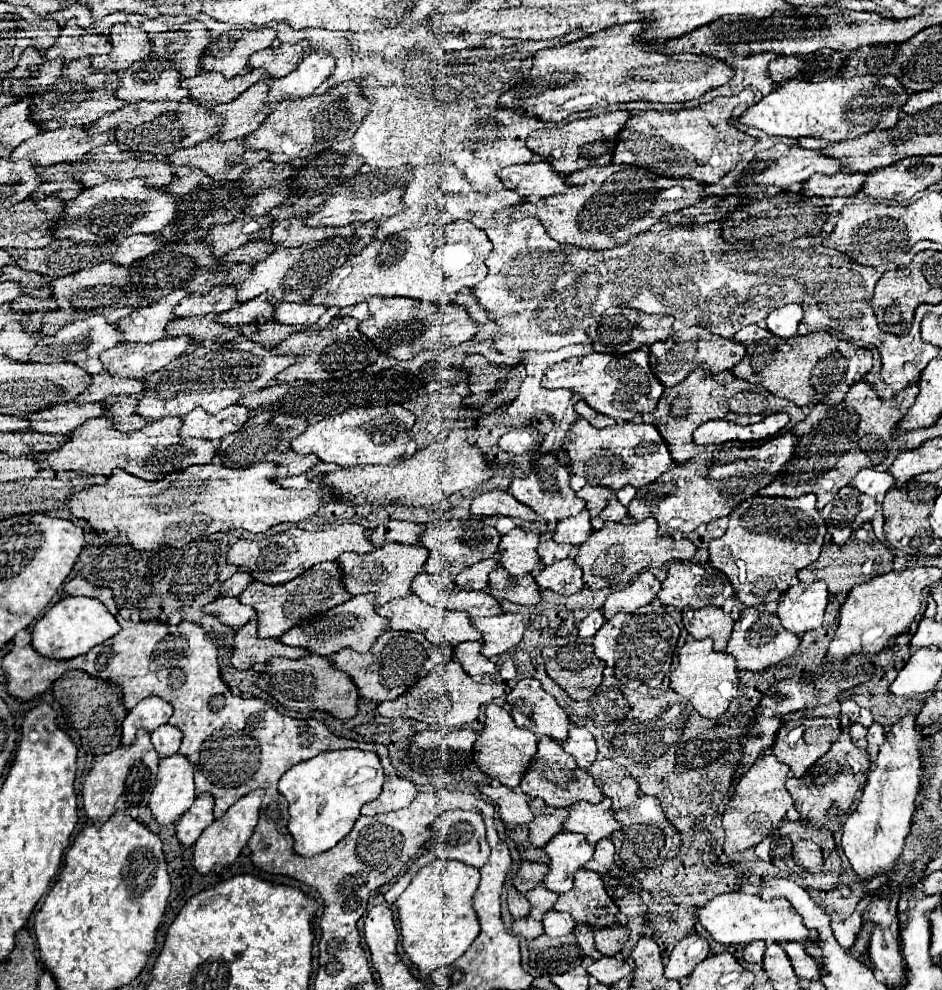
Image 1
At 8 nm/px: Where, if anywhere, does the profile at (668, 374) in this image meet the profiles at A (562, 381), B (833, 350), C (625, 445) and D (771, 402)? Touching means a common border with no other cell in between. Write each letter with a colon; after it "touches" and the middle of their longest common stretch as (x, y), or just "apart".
A: touches (653, 371)
B: touches (741, 359)
C: apart
D: touches (696, 370)

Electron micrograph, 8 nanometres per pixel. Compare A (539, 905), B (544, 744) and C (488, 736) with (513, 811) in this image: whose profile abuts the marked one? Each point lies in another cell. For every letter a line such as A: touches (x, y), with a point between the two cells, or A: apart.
A: apart
B: touches (523, 793)
C: touches (504, 785)

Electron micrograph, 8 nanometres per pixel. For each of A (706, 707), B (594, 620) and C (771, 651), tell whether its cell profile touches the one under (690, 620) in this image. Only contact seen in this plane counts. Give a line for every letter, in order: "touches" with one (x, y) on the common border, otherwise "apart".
A: touches (712, 643)
B: apart
C: touches (730, 635)

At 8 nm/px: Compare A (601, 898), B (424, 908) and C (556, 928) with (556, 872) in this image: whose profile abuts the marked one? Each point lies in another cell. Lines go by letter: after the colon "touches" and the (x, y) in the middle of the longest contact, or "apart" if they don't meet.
A: touches (572, 881)
B: apart
C: apart

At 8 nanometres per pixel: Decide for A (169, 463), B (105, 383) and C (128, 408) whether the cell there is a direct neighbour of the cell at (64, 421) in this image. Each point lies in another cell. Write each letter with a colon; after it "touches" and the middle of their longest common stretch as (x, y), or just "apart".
A: touches (82, 423)
B: touches (85, 403)
C: touches (103, 409)

